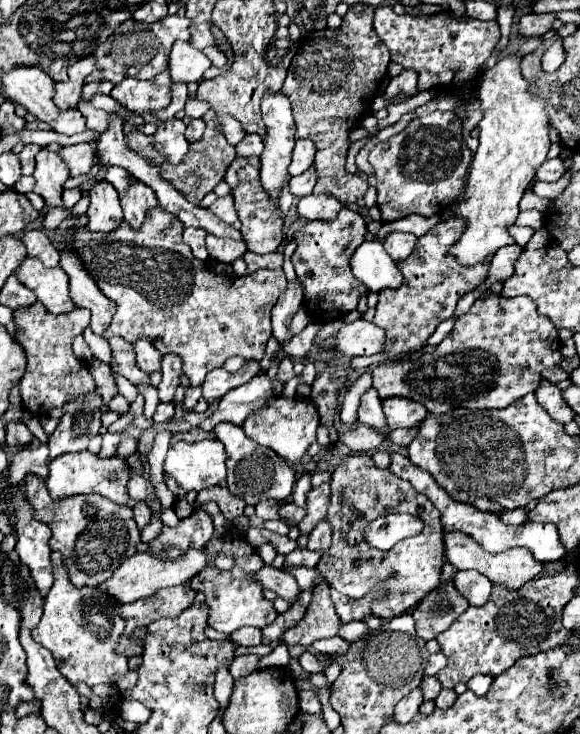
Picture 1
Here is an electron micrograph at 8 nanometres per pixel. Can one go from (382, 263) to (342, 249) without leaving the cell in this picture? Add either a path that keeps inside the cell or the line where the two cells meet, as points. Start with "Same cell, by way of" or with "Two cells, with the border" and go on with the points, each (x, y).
Two cells, with the border (368, 237), (354, 252), (350, 260), (350, 266), (354, 276), (361, 283), (364, 283), (369, 291)

